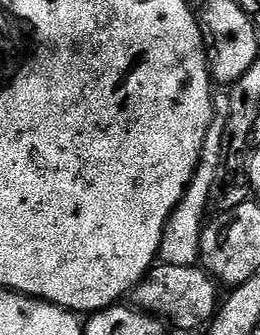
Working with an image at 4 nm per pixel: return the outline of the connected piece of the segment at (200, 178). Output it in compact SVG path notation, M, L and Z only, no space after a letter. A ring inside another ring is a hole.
M214 97L213 112L213 123L201 153L201 163L197 166L197 174L193 178L193 183L187 188L183 200L179 200L175 212L169 217L169 223L165 229L159 258L166 266L196 266L201 257L201 231L205 228L207 215L211 210L211 184L215 184L215 176L219 172L219 164L221 163L225 118L229 115L228 97Z

